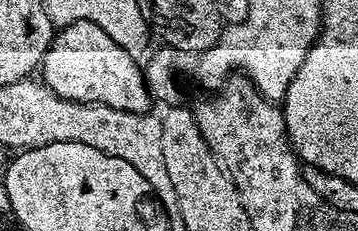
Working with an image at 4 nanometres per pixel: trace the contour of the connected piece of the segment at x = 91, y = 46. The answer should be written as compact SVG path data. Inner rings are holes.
M76 20L55 33L40 67L40 78L64 100L99 102L108 108L144 114L152 106L150 87L146 85L143 67L139 63L137 66L134 58L135 55L120 48L100 24Z

